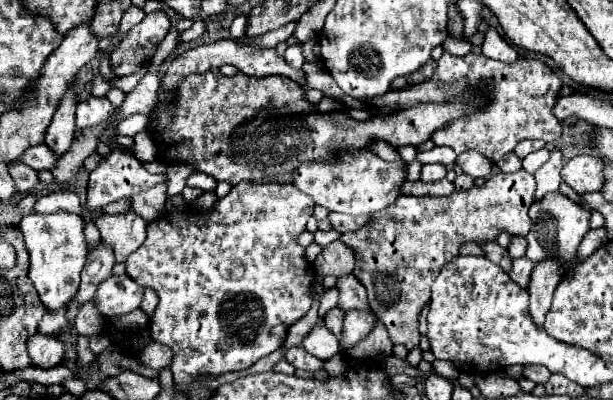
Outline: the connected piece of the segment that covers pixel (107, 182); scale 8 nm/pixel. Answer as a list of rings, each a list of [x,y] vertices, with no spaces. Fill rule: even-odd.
[[[113,149],[113,153],[109,157],[105,157],[95,171],[91,171],[85,205],[89,211],[99,211],[117,199],[137,195],[137,193],[141,193],[141,191],[145,191],[145,189],[149,189],[161,181],[165,181],[165,175],[151,175],[149,171],[143,169],[143,165],[135,157],[131,157],[119,149]]]

